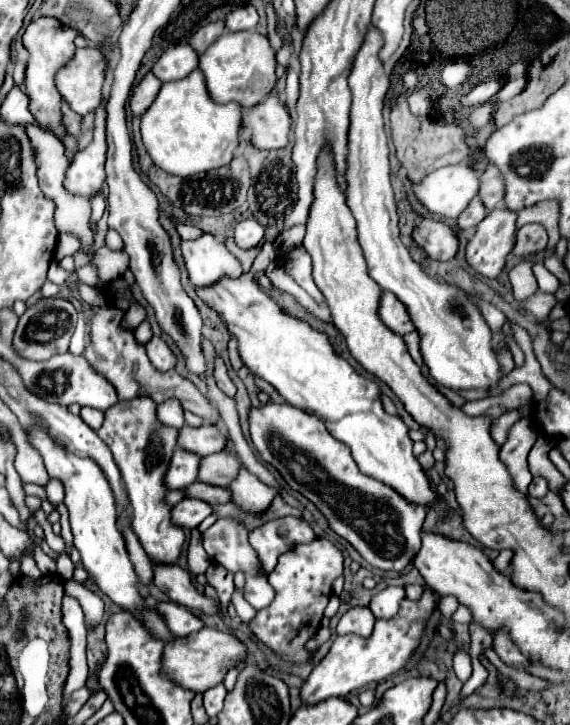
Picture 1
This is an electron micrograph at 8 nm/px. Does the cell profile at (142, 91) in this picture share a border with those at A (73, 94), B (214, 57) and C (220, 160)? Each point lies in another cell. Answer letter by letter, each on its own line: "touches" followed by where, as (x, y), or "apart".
A: apart
B: apart
C: touches (152, 99)

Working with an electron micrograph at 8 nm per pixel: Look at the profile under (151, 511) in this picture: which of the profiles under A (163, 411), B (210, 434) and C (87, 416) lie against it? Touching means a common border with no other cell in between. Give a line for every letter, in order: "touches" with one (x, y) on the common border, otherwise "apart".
A: touches (160, 422)
B: touches (176, 438)
C: touches (102, 422)

